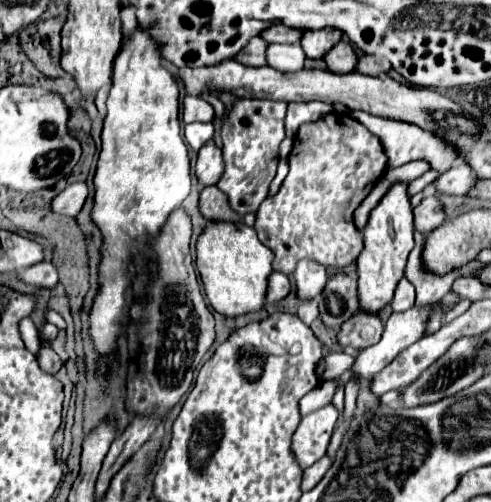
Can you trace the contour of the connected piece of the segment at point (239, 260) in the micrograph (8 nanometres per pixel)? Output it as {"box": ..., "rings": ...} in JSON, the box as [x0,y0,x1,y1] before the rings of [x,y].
{"box":[196,186,272,318],"rings":[[[216,186],[200,190],[200,212],[204,218],[210,220],[210,224],[198,238],[196,266],[200,270],[212,308],[226,318],[260,312],[266,302],[266,284],[268,274],[272,272],[272,252],[258,240],[254,228],[244,224],[232,224],[242,222],[242,218],[230,208],[228,196],[224,196],[224,192],[220,192]]]}

